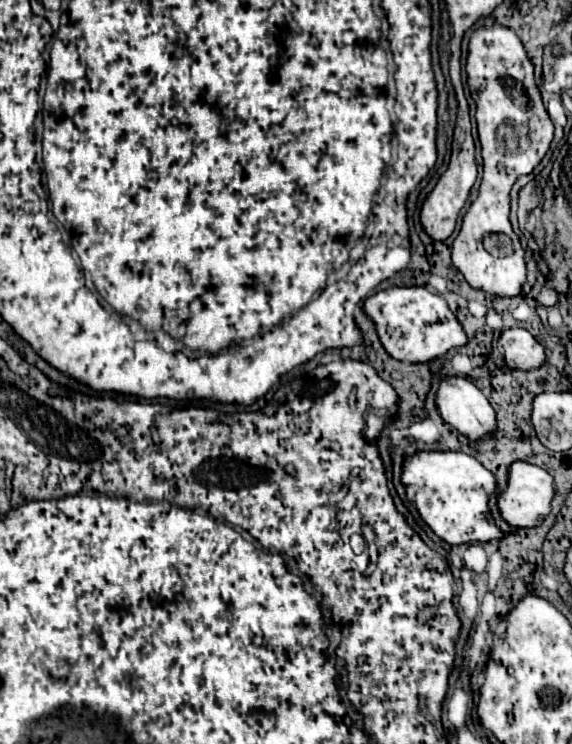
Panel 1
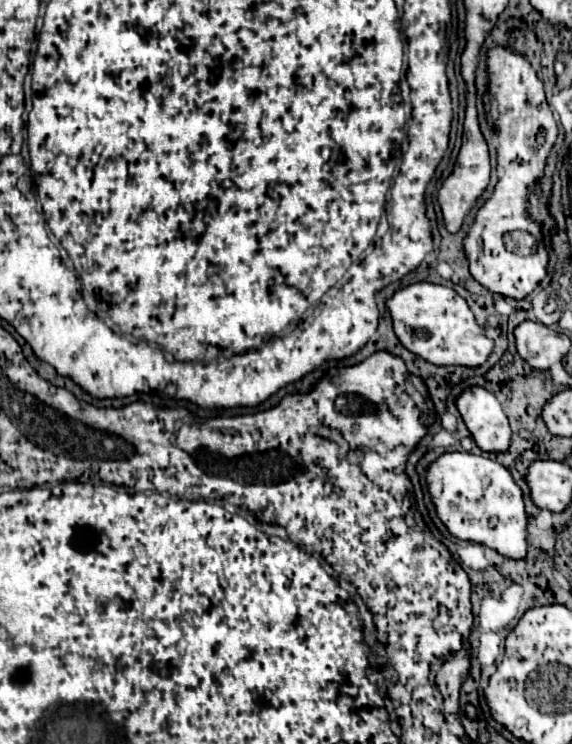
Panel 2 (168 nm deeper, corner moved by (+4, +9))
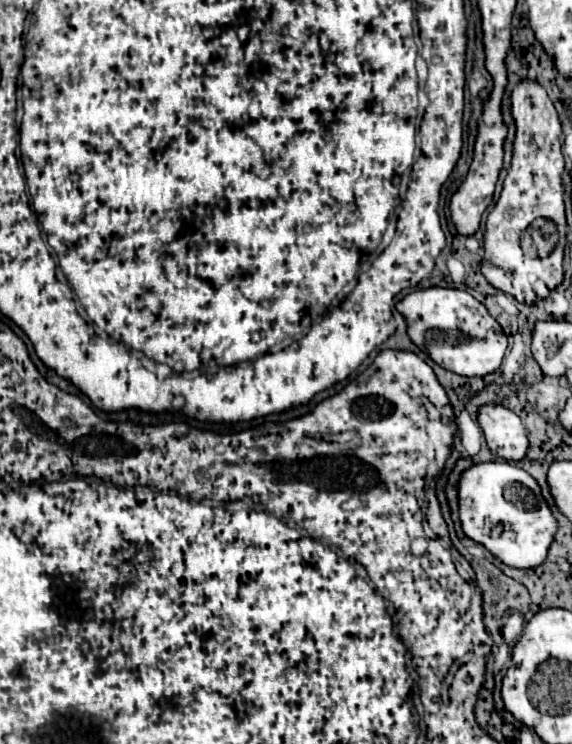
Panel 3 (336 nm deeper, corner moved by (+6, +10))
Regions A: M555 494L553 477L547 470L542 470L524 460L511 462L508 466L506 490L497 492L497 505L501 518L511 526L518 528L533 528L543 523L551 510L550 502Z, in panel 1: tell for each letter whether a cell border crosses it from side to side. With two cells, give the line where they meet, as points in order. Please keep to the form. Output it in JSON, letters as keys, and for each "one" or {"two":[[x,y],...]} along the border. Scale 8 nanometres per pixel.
{"A":"one"}

